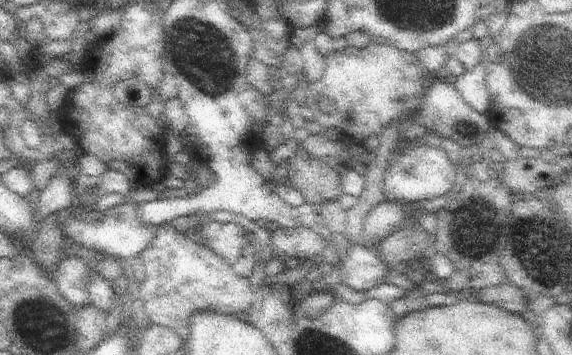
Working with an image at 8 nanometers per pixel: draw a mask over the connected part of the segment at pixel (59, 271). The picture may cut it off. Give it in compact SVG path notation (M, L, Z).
M76 256L64 258L58 268L52 272L54 282L58 284L58 290L64 298L68 298L72 304L84 308L88 300L88 272L90 272L88 260L80 260Z

